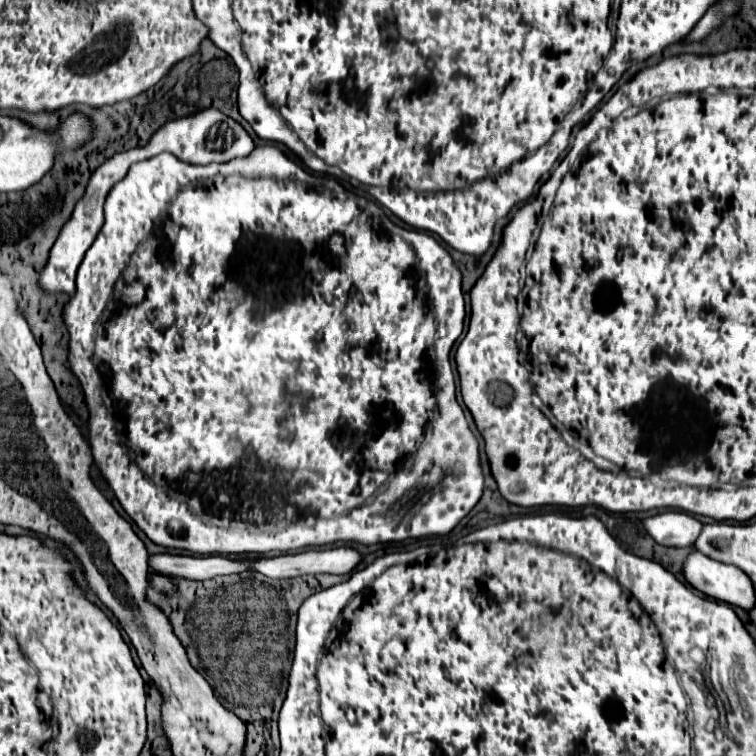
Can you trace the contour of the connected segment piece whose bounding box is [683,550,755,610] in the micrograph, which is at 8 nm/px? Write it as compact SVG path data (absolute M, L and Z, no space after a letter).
M693 550L683 562L683 574L693 588L715 600L743 610L751 610L755 606L755 592L749 576L731 564L711 560L699 550Z

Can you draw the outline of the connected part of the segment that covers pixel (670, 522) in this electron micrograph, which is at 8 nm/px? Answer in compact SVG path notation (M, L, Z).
M667 510L643 520L647 534L661 546L693 546L701 526L695 516L679 510Z

